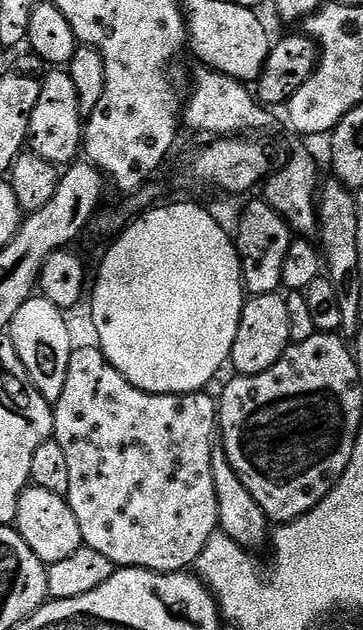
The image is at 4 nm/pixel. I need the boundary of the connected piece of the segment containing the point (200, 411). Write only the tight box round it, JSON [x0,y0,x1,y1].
[52,344,219,574]

